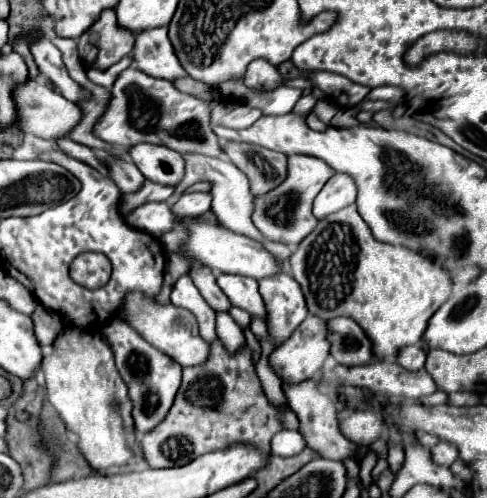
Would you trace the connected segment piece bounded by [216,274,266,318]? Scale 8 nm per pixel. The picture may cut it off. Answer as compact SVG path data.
M220 274L216 282L234 306L248 310L252 316L266 318L264 302L260 298L258 282L254 278L238 276L238 274Z

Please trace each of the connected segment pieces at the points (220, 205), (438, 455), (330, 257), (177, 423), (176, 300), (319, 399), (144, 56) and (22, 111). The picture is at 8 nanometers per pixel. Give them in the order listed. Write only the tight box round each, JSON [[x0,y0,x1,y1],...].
[[176,154,264,240],[432,442,458,466],[290,204,452,358],[142,340,282,468],[170,276,216,344],[282,378,354,460],[132,26,188,82],[14,80,82,138]]

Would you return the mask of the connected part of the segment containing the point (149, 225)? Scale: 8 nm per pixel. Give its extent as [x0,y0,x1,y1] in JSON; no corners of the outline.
[124,202,174,238]

